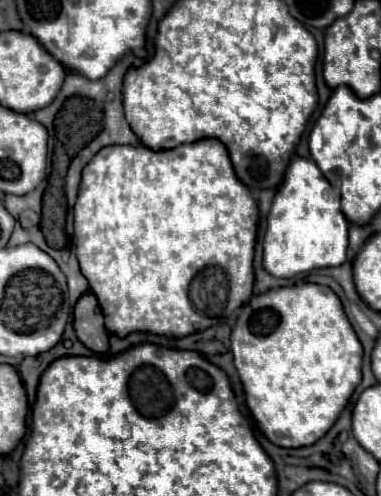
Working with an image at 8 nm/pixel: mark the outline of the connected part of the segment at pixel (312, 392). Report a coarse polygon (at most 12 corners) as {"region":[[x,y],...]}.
{"region":[[328,286],[240,310],[230,342],[264,436],[302,448],[362,380]]}

